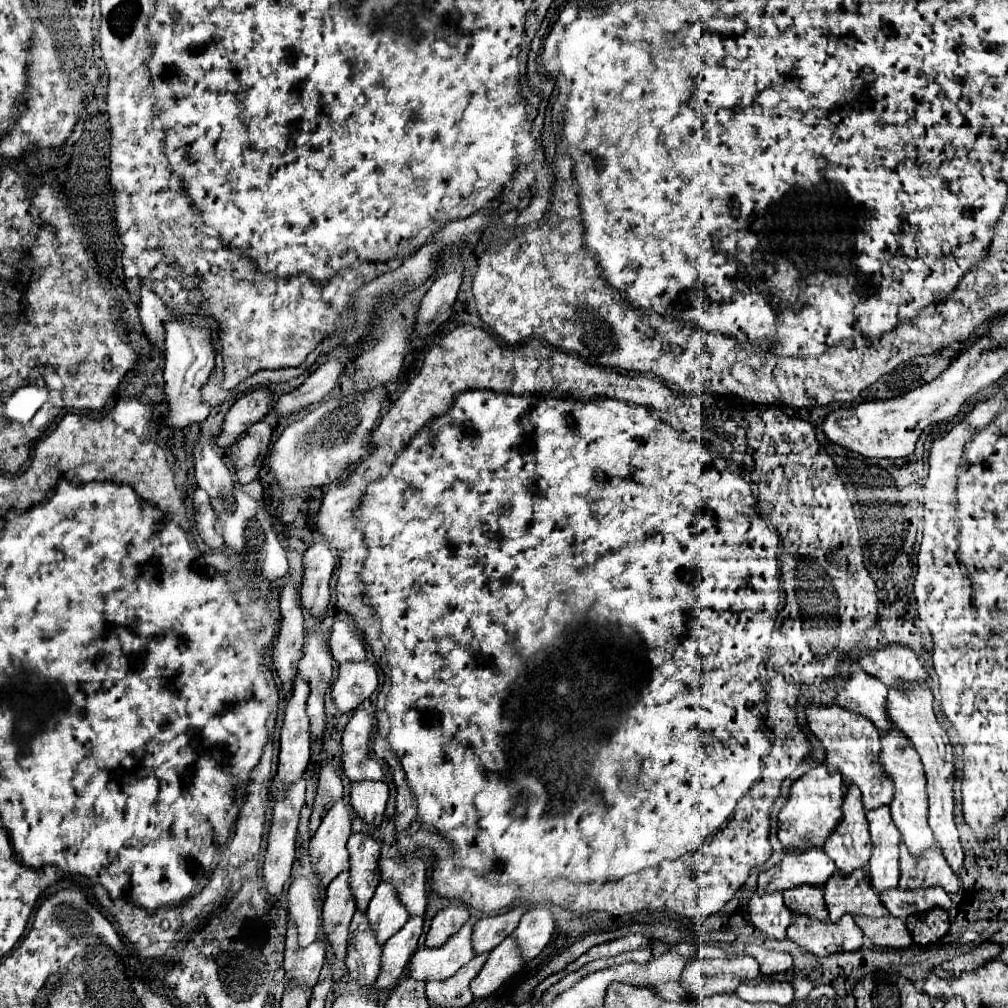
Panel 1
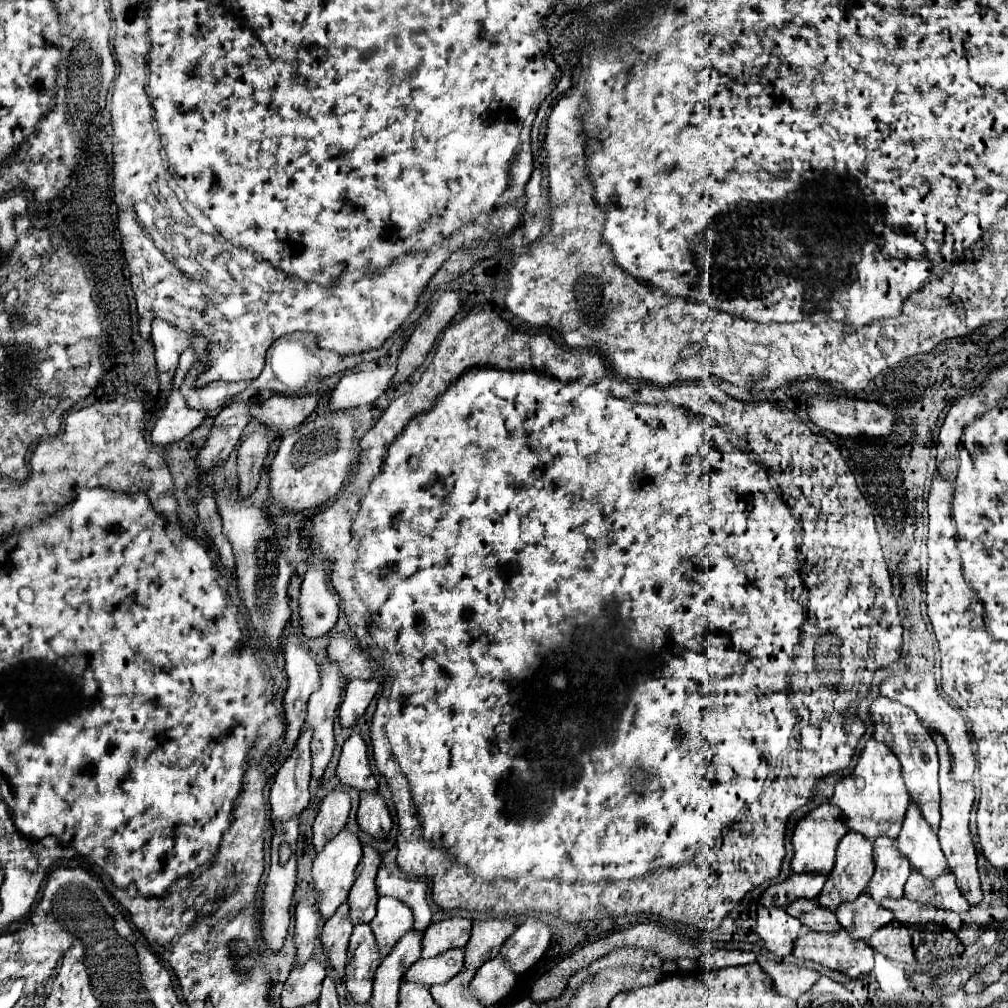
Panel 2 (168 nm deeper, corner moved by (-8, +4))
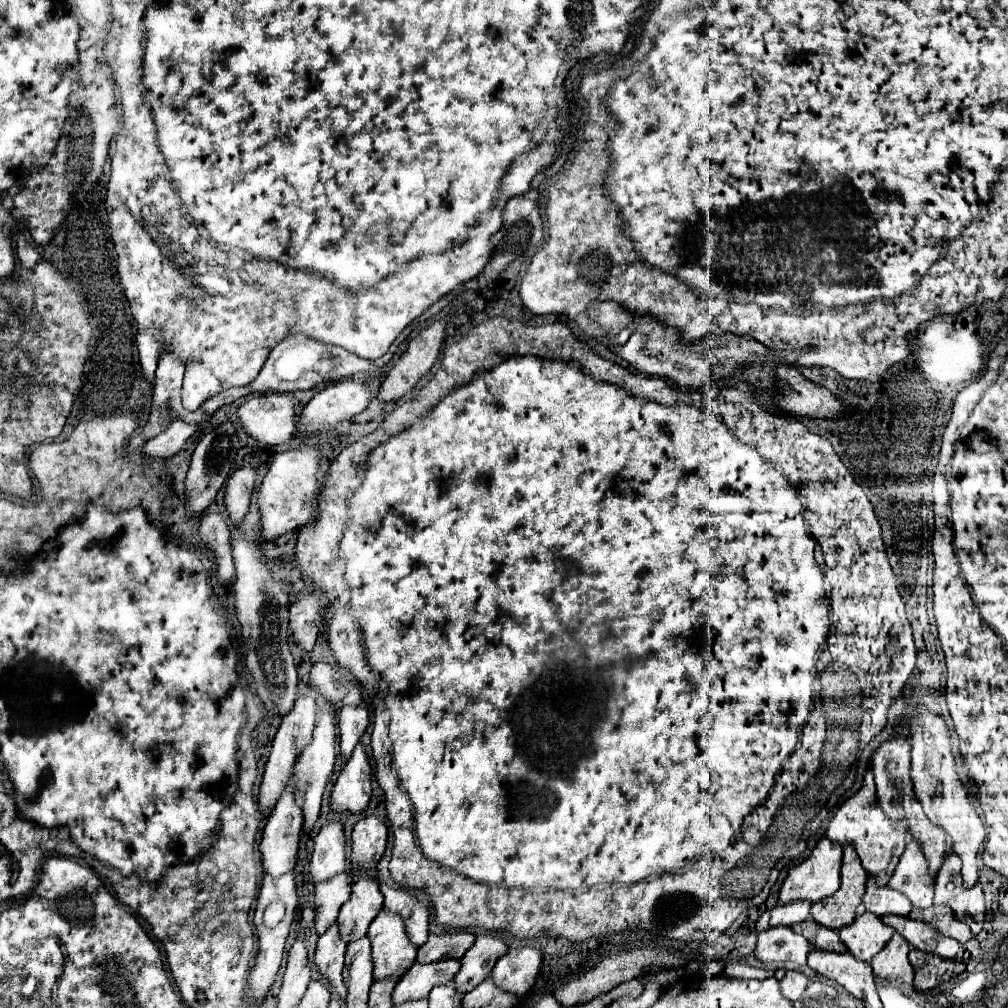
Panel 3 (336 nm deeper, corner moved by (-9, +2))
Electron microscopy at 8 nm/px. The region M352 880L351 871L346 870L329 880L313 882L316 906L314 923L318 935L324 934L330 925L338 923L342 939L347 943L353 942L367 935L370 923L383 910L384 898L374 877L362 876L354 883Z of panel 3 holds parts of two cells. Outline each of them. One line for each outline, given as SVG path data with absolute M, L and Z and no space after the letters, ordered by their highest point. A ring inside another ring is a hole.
M346 870L329 880L315 881L315 930L324 934L330 925L337 923L343 904L350 898L352 882L351 871Z
M362 876L351 885L351 894L337 918L342 939L347 943L367 935L370 923L383 910L383 896L374 877Z

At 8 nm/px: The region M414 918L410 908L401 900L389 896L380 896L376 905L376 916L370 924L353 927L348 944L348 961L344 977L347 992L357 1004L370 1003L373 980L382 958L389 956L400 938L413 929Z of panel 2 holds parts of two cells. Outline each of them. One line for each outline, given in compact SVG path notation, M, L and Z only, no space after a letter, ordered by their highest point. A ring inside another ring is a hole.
M380 896L376 905L376 916L369 926L381 958L391 954L400 938L413 929L413 924L413 913L404 902L397 898Z
M369 924L353 927L348 944L348 961L344 977L347 992L357 1004L370 1003L373 980L382 961Z

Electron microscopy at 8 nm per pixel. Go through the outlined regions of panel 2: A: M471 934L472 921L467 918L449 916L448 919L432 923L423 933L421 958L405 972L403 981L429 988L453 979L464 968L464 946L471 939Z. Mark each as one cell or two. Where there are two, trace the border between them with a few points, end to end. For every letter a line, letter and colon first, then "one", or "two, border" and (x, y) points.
A: two, border (463, 948), (454, 947), (433, 957), (421, 958)

